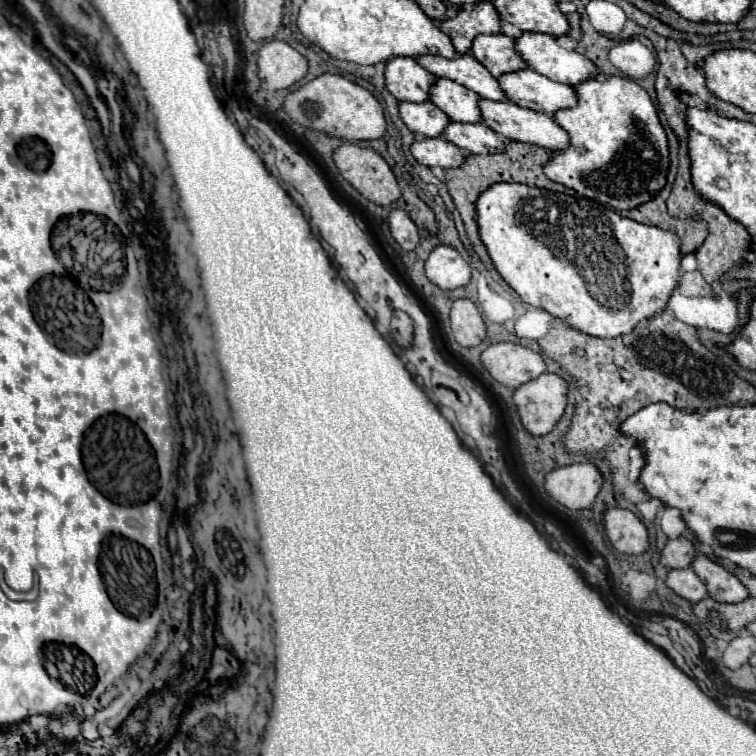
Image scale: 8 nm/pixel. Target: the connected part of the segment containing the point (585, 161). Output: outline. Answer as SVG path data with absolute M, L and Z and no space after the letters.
M592 78L574 86L578 104L554 114L568 132L570 146L554 152L544 174L584 198L616 210L638 208L664 188L670 170L670 150L658 108L648 92L628 78Z

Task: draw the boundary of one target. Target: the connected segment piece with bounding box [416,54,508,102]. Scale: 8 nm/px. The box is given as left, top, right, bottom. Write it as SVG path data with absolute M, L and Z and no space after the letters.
M468 54L454 58L454 60L448 60L442 56L418 56L416 60L434 76L450 78L450 80L462 84L464 88L474 90L476 94L480 94L486 100L508 102L498 80L476 58L472 58Z

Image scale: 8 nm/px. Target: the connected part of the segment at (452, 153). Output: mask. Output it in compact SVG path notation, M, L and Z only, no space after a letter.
M426 138L426 140L416 140L412 144L412 156L422 164L422 166L440 166L440 168L454 168L462 166L466 162L464 152L454 146L452 142L446 142L444 138Z

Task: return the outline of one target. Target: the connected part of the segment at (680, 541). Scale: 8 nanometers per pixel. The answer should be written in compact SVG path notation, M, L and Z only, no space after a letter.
M684 536L668 540L668 544L662 550L662 564L668 568L688 568L694 558L696 558L696 548Z

